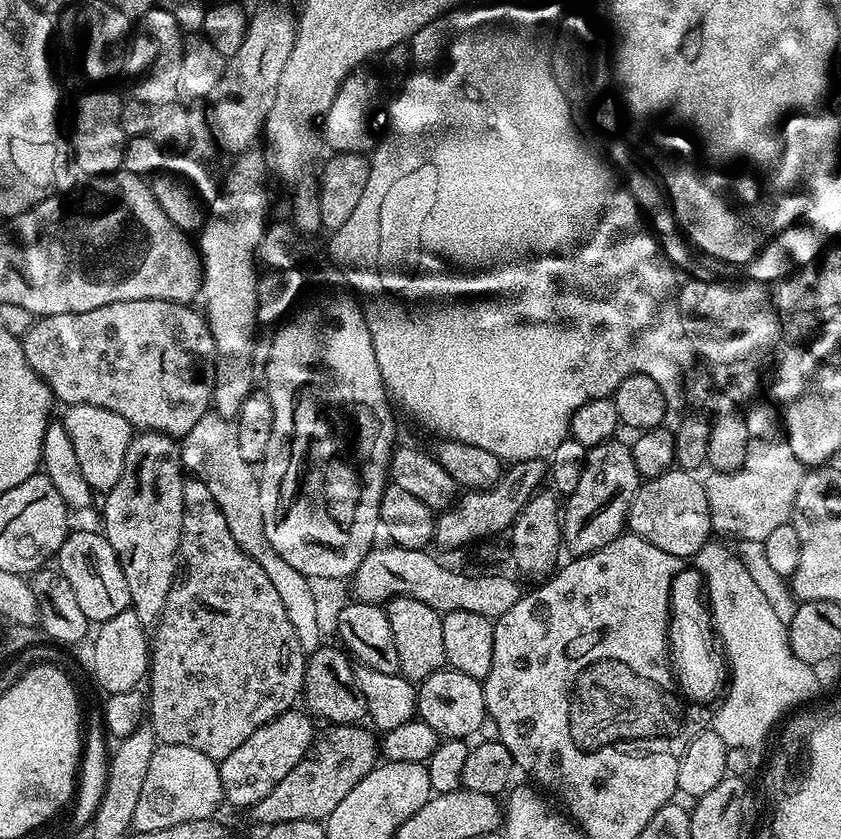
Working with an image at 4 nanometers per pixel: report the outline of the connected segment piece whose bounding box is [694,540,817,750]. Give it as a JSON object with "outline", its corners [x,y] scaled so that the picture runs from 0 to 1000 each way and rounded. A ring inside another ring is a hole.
{"outline":[[[879,645],[880,667],[863,650],[851,647],[837,648],[825,665],[826,677],[837,685],[837,703],[841,707],[842,726],[847,733],[847,747],[850,750],[855,766],[857,769],[861,766],[860,781],[868,797],[868,814],[863,820],[866,831],[861,830],[855,836],[856,845],[853,846],[845,867],[867,892],[899,894],[913,876],[914,878],[919,876],[920,869],[938,850],[962,838],[960,834],[970,825],[971,797],[964,791],[944,784],[939,775],[935,745],[944,737],[949,716],[942,709],[938,692],[926,687],[914,673],[908,645]]]}

